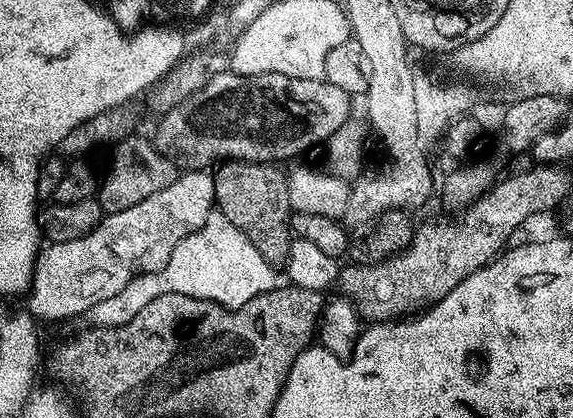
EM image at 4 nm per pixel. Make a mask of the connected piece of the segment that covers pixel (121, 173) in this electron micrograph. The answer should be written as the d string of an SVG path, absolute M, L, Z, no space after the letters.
M130 136L112 147L110 154L113 155L109 158L109 167L100 175L95 197L105 214L114 214L132 208L133 205L147 200L147 196L167 188L167 184L177 179L179 170L175 163L160 154L148 137L137 137Z

